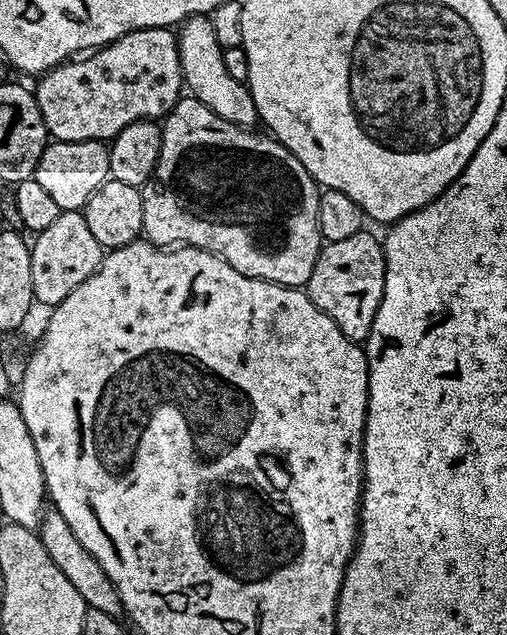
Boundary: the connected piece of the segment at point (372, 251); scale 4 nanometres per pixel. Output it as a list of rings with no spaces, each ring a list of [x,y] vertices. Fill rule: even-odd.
[[[365,230],[353,234],[351,238],[342,238],[342,242],[327,242],[321,247],[314,262],[306,291],[314,306],[322,310],[346,334],[346,338],[357,342],[368,339],[370,326],[374,326],[374,314],[382,302],[382,290],[386,282],[384,265],[384,245]]]

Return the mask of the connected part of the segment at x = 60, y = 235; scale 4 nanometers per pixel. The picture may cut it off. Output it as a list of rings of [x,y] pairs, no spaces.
[[[60,211],[58,218],[54,218],[54,222],[46,226],[46,230],[35,233],[30,247],[32,299],[37,305],[60,304],[73,290],[78,290],[78,286],[82,286],[82,282],[86,282],[90,274],[98,270],[106,255],[106,250],[98,242],[98,238],[90,234],[90,226],[86,226],[83,211]]]

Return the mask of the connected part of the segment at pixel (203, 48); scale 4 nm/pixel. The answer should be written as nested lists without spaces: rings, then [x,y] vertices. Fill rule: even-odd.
[[[207,15],[191,16],[179,27],[177,44],[184,85],[196,100],[206,105],[208,109],[214,110],[220,118],[234,122],[240,128],[255,127],[260,119],[257,107],[254,106],[252,92],[245,83],[236,81],[228,74],[223,58],[223,43],[220,44],[218,34],[209,20],[211,19]]]

